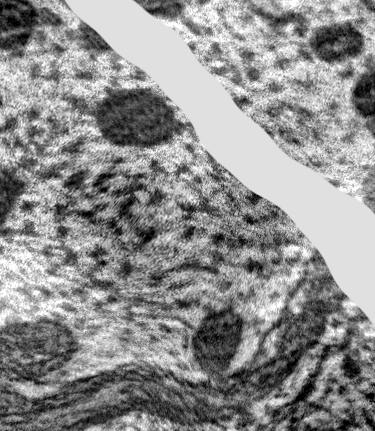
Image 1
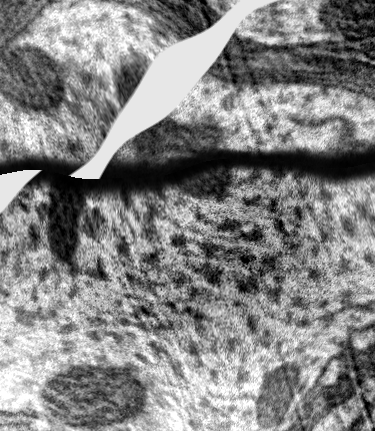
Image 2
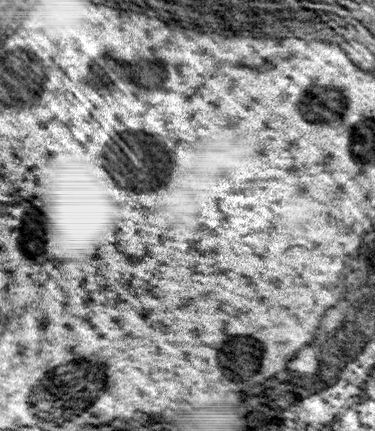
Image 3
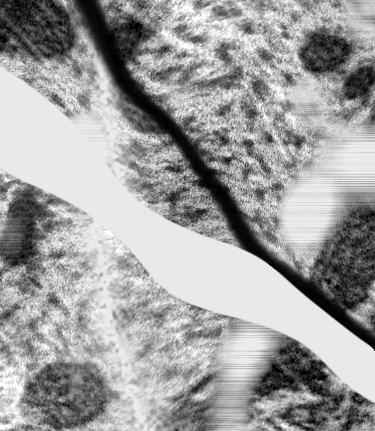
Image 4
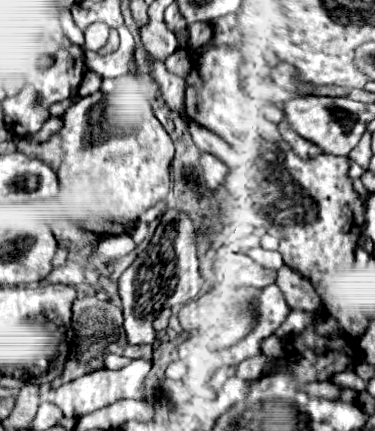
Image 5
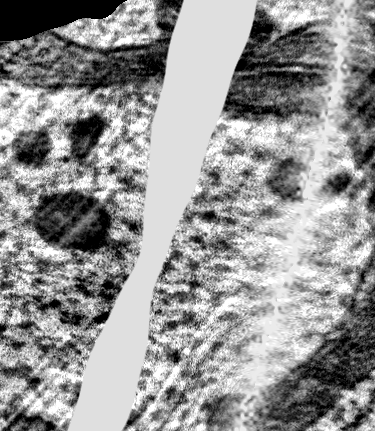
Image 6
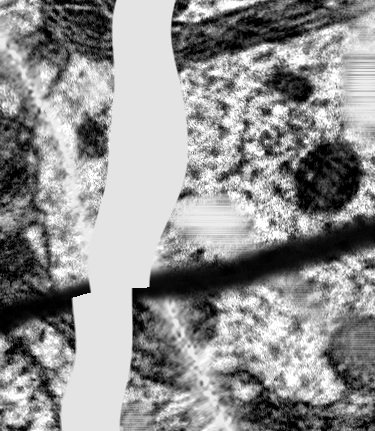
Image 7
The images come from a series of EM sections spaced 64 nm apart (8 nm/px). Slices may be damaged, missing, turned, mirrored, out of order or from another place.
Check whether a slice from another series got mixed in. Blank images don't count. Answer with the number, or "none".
5

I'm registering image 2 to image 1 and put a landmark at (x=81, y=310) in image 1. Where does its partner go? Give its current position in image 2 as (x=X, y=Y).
(x=160, y=368)

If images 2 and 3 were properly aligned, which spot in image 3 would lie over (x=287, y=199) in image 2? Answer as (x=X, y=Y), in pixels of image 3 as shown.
(x=237, y=197)

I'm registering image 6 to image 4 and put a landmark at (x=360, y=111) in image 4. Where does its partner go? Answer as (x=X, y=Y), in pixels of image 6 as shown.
(x=360, y=211)

